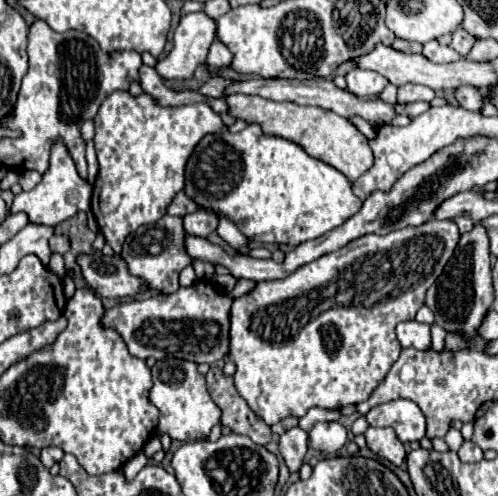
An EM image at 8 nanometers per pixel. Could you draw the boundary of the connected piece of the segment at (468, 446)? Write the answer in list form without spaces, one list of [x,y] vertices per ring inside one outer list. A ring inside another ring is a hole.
[[[464,441],[462,447],[458,449],[458,457],[462,461],[480,461],[482,459],[482,449],[478,445],[474,445],[472,441]]]

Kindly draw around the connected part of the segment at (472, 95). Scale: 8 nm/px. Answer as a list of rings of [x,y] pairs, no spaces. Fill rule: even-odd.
[[[458,87],[454,91],[454,95],[456,95],[456,101],[460,103],[460,107],[464,107],[468,111],[478,111],[482,107],[482,97],[476,87]]]

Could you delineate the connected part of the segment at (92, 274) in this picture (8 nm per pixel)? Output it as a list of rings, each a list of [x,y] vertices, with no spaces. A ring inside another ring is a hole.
[[[90,253],[80,255],[78,263],[84,279],[98,297],[122,299],[148,289],[144,279],[128,273],[128,265],[118,255],[104,257],[102,253]]]

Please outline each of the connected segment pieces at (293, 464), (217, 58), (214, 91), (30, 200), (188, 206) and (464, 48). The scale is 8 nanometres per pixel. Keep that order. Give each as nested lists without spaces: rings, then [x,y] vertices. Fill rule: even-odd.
[[[292,427],[280,435],[280,453],[290,471],[298,471],[308,449],[308,433],[300,427]]]
[[[218,39],[212,43],[210,51],[208,51],[208,59],[206,63],[210,67],[220,67],[220,69],[230,69],[228,63],[232,63],[232,55],[228,51],[228,47],[224,47],[224,43],[220,43]]]
[[[212,75],[198,91],[202,95],[212,95],[212,97],[222,97],[224,95],[224,87],[228,87],[228,83],[232,83],[232,79],[222,77],[222,75]]]
[[[56,141],[50,155],[50,167],[44,173],[42,181],[32,191],[22,191],[14,197],[10,213],[26,213],[30,223],[40,223],[46,227],[56,227],[62,221],[74,217],[78,211],[90,209],[90,197],[92,197],[92,185],[78,177],[72,157],[68,155],[68,149],[62,141]]]
[[[184,193],[176,195],[174,201],[168,205],[168,213],[170,215],[180,215],[180,217],[184,217],[192,211],[198,211],[198,209],[202,209],[202,207],[198,203],[192,203],[192,199],[188,199],[188,195],[184,195]]]
[[[456,29],[456,31],[452,33],[452,43],[450,43],[450,47],[456,49],[460,55],[466,55],[466,53],[472,49],[474,43],[476,43],[476,37],[468,35],[468,31],[464,31],[464,29]]]

